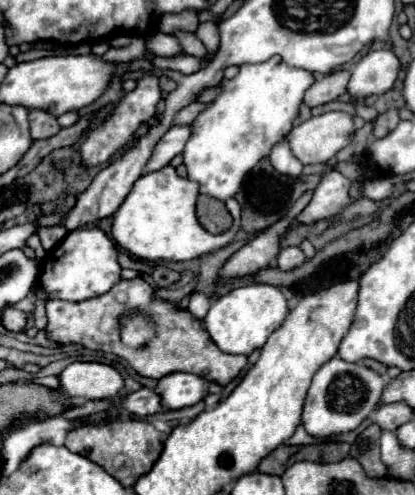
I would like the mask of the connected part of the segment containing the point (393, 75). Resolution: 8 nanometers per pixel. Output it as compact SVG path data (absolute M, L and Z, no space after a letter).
M373 50L363 56L351 72L347 92L353 98L385 94L391 90L399 74L399 60L391 50Z

